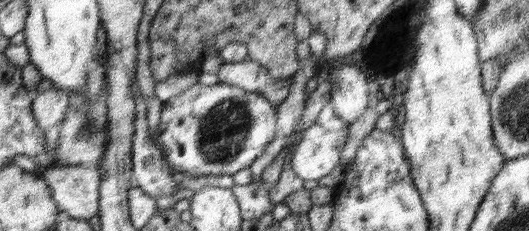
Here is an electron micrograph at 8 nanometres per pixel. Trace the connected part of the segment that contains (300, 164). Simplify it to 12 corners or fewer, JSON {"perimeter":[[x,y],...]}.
{"perimeter":[[331,104],[303,134],[292,170],[317,181],[341,163],[347,121]]}

